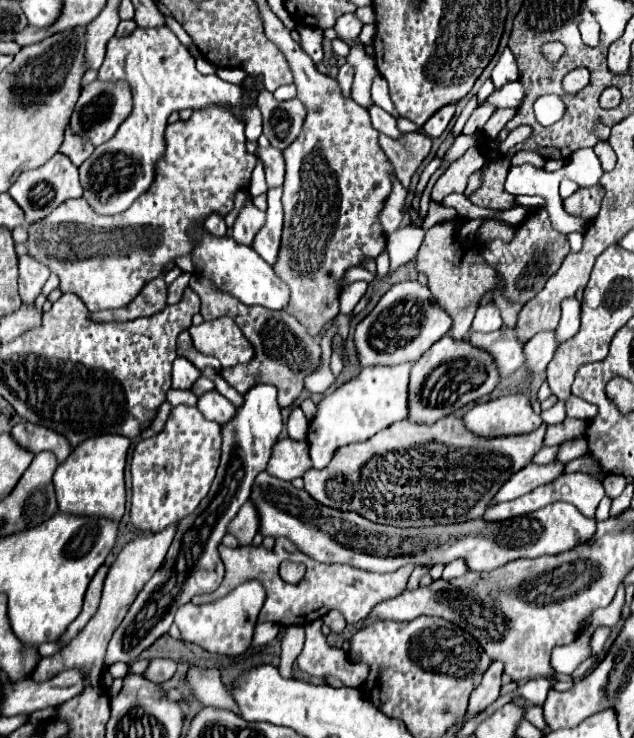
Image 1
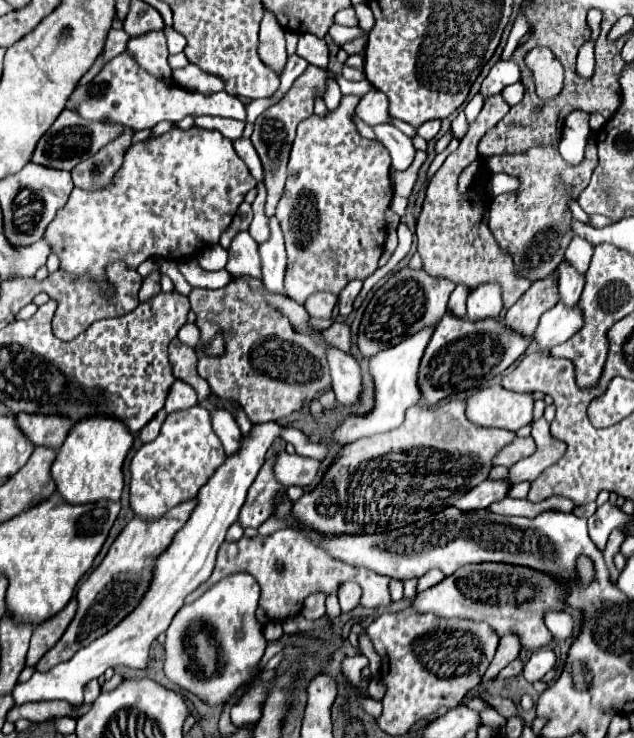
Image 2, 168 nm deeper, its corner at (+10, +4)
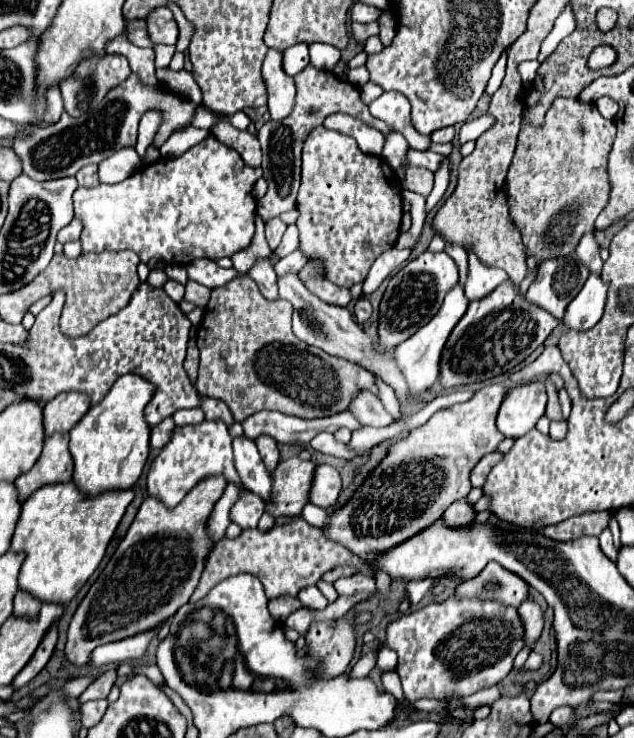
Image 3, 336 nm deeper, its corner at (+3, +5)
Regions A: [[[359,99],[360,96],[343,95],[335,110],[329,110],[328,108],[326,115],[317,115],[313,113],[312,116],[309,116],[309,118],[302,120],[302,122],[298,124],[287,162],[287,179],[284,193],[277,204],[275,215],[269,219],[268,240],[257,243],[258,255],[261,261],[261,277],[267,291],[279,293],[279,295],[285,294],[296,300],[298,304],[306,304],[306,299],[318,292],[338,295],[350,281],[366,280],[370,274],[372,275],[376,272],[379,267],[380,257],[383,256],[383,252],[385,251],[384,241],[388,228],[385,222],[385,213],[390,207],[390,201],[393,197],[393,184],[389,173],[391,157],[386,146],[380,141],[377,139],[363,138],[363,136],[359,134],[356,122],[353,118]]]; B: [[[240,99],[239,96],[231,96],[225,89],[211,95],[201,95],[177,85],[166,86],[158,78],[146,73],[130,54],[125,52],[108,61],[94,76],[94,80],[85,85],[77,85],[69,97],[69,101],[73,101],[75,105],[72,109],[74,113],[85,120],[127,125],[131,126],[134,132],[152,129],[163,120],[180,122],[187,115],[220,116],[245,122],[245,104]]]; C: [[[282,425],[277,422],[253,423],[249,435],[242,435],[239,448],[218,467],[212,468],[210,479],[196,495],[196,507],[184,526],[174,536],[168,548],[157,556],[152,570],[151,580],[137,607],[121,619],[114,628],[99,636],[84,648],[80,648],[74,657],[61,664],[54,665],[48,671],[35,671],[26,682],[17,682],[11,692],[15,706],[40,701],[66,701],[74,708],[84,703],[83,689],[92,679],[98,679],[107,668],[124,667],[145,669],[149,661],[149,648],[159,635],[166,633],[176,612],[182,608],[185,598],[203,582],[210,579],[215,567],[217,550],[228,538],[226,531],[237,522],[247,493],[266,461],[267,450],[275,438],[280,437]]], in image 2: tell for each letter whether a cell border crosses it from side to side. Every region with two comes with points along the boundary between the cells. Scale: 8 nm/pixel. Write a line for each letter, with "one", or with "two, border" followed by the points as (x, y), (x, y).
A: two, border (275, 214), (282, 232), (286, 255), (286, 267), (282, 279), (282, 287), (285, 293)
B: one
C: one

